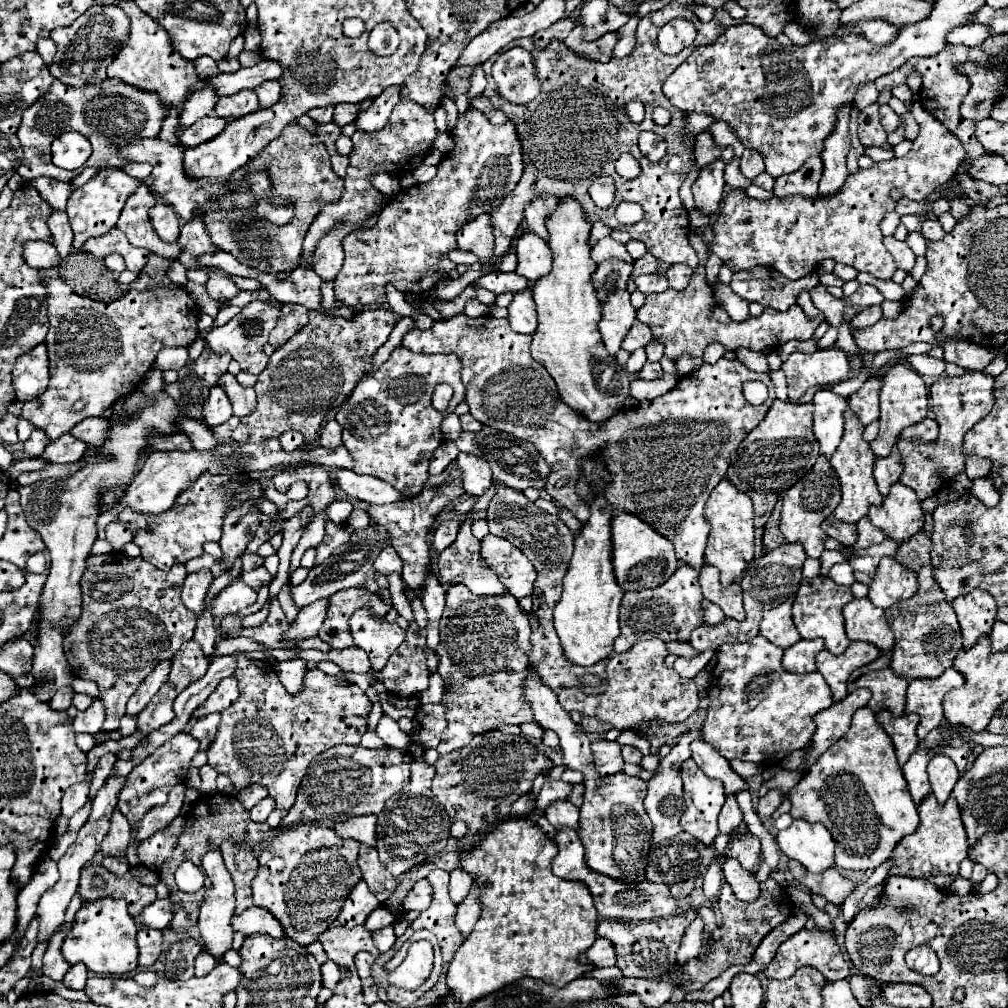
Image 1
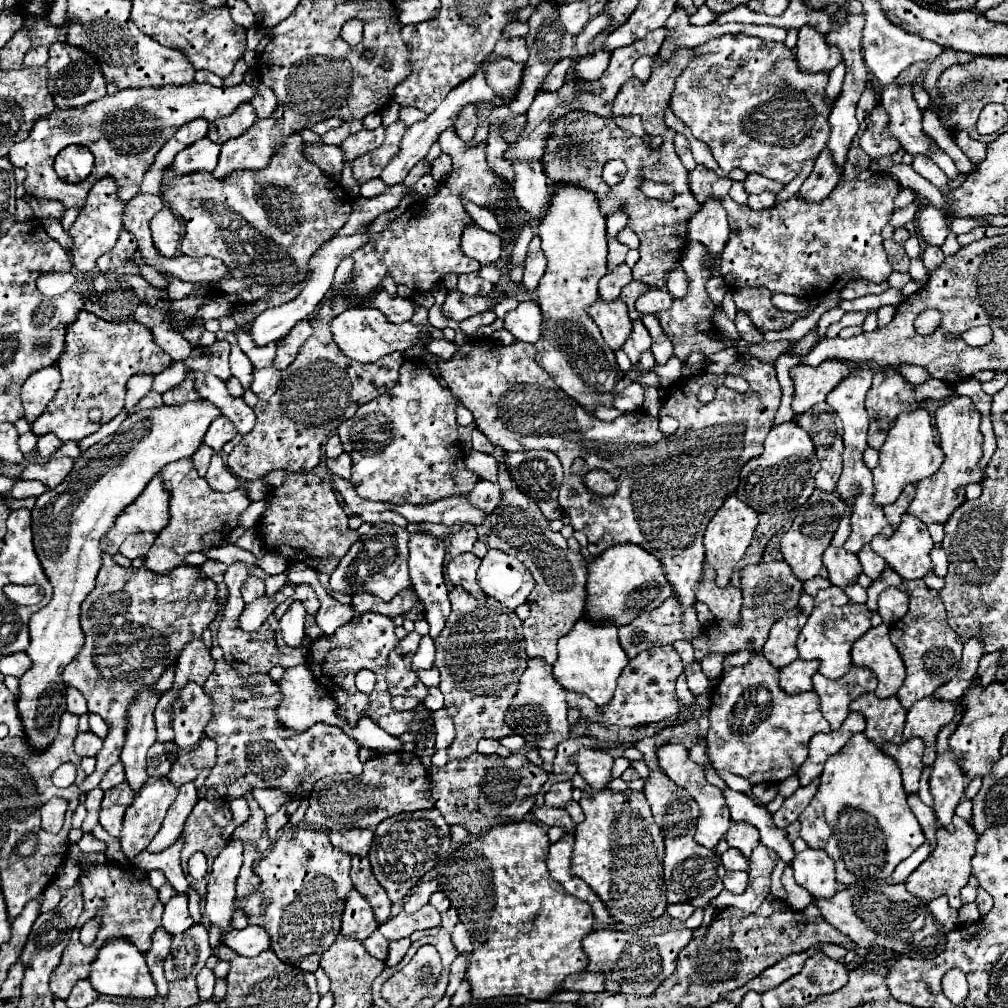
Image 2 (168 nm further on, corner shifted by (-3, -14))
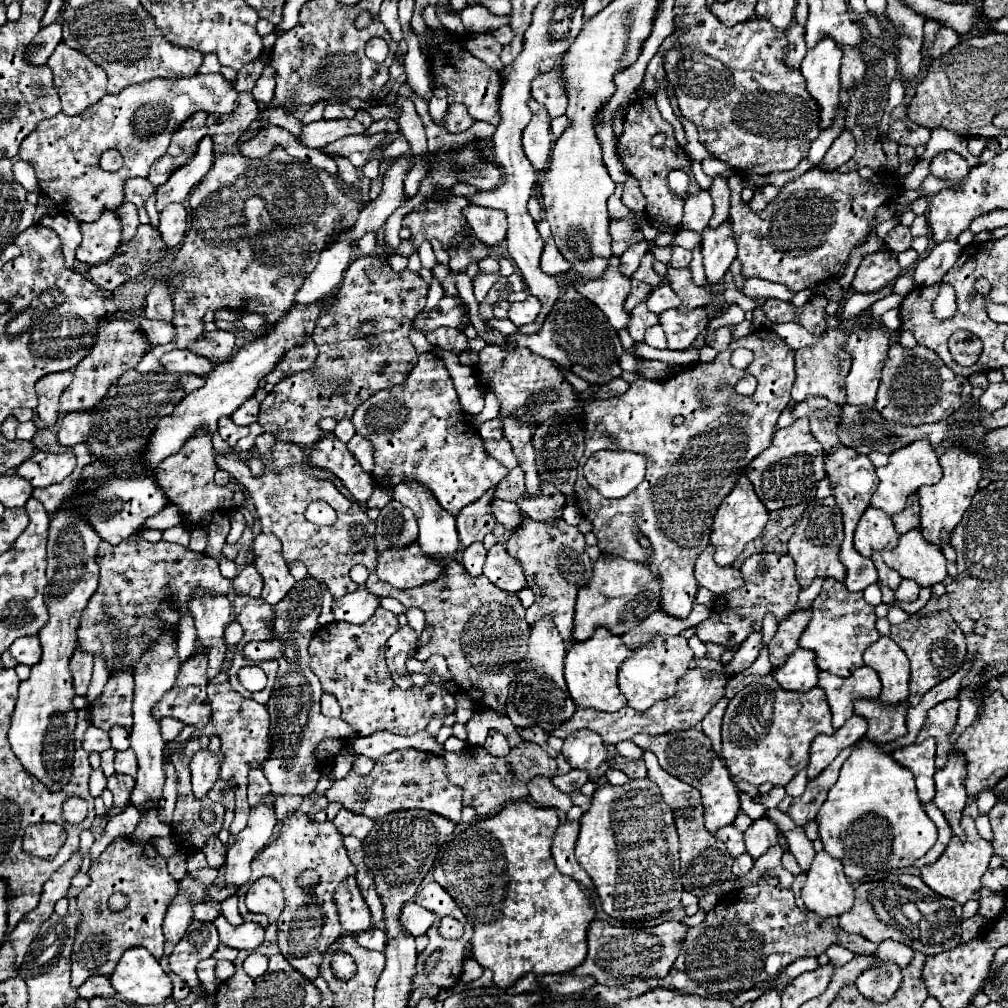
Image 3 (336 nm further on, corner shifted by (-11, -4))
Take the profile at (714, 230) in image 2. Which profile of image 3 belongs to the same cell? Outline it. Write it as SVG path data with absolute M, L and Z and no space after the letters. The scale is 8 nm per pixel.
M726 220L718 228L706 226L702 230L702 254L704 254L704 270L710 284L722 280L732 260L736 258L736 236L732 232L732 222Z

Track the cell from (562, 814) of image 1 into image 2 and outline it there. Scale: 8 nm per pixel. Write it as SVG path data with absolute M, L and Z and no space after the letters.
M536 806L534 810L532 810L532 814L534 814L534 818L538 820L538 822L542 822L542 824L546 824L546 826L564 826L564 828L568 828L568 830L574 830L574 822L572 822L572 818L568 816L568 812L566 810L562 810L562 808L552 808L552 806Z

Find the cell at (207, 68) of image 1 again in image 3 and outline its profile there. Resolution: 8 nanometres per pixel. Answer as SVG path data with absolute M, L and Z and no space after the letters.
M208 54L208 56L204 56L204 62L202 62L202 66L200 66L200 74L210 74L210 72L220 72L220 62L216 60L216 56L212 56L212 54Z

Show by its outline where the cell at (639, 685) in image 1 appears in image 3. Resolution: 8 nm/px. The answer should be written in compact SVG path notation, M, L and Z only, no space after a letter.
M680 634L656 636L648 644L634 650L634 654L620 666L620 692L626 696L628 706L636 712L646 712L652 704L672 698L676 694L678 678L684 676L692 658L694 652L688 646L688 640Z

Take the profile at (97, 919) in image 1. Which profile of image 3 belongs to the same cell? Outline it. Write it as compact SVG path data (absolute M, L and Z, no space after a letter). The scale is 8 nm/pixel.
M146 948L124 950L110 982L120 998L142 1006L162 1004L172 992L168 974Z

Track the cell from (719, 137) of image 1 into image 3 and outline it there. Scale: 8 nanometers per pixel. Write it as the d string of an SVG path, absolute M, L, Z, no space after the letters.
M682 116L682 126L684 126L686 136L688 136L688 144L686 144L686 152L688 152L688 156L690 156L692 160L698 160L698 162L702 162L704 158L714 158L714 156L704 148L704 144L698 140L696 124L694 124L690 118Z

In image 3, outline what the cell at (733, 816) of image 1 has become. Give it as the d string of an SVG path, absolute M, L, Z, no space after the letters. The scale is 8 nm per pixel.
M766 818L754 820L746 828L746 832L744 832L744 844L746 844L746 852L756 860L768 848L778 846L778 830L776 830L776 824L772 824Z

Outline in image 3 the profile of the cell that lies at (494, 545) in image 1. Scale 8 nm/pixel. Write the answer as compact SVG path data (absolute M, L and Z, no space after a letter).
M494 544L488 550L484 576L500 590L506 590L506 592L520 592L528 586L520 560L510 556L502 544Z

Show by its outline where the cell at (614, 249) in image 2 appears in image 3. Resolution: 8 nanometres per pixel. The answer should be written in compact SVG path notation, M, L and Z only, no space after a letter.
M610 220L610 234L612 234L612 254L622 256L632 244L644 240L642 232L632 226L632 220Z

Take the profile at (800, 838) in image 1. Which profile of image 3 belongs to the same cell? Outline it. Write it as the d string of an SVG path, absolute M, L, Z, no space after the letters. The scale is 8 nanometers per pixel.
M818 852L806 874L802 900L808 910L820 916L840 916L852 906L852 884L844 876L842 862L828 852Z

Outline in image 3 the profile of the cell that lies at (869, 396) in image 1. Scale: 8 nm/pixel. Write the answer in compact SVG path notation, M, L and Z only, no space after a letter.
M892 344L876 398L876 410L890 422L902 426L920 426L928 422L940 422L954 410L958 410L970 398L972 386L964 376L956 376L930 348L916 346L912 350Z

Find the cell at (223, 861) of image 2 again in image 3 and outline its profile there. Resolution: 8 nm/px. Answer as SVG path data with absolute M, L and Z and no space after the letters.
M258 804L250 810L248 826L236 834L236 842L228 846L224 864L226 886L242 886L250 880L250 862L266 846L276 826L276 814L272 806Z

